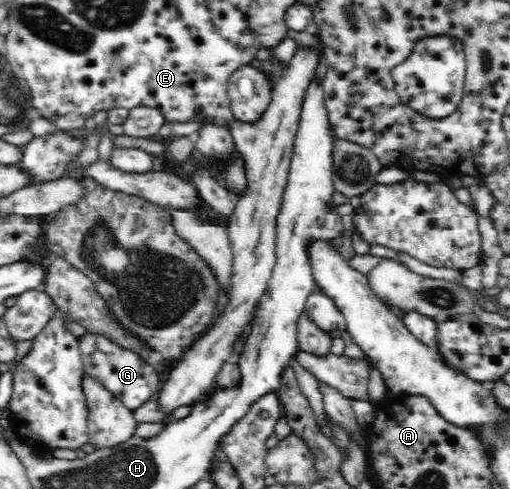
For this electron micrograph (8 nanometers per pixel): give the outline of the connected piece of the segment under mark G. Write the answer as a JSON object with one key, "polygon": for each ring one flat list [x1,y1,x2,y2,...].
{"polygon":[[90,332,79,337,79,347,83,354,83,368,98,376,103,385,131,411,140,408,158,394,156,368,150,366,134,350,120,346,104,335]]}

